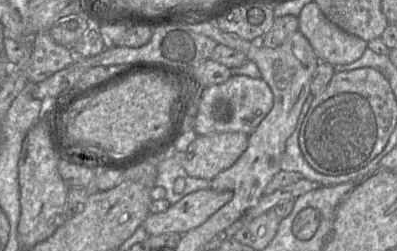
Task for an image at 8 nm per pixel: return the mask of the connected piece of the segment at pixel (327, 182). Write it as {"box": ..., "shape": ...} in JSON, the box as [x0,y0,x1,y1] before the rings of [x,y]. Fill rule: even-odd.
{"box":[281,128,364,186],"shape":[[[295,128],[286,142],[286,148],[281,160],[281,169],[284,171],[298,172],[304,179],[319,182],[323,186],[339,185],[361,179],[364,174],[349,174],[331,176],[314,170],[305,160],[299,146],[299,134],[301,128]]]}

